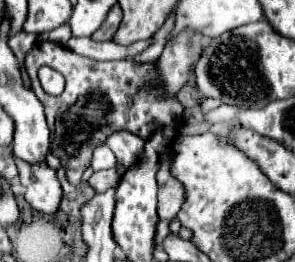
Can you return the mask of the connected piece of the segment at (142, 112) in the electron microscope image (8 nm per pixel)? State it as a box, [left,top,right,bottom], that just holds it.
[26,42,182,184]

